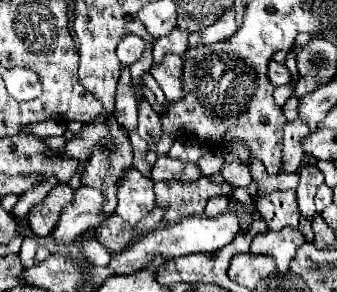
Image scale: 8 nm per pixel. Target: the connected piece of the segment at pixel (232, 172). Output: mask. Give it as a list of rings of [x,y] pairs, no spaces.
[[[228,162],[228,164],[224,164],[224,170],[228,172],[228,182],[234,186],[234,188],[238,188],[238,186],[250,186],[250,182],[252,182],[252,176],[250,176],[250,170],[248,170],[248,166],[244,164],[232,164],[232,162]]]

